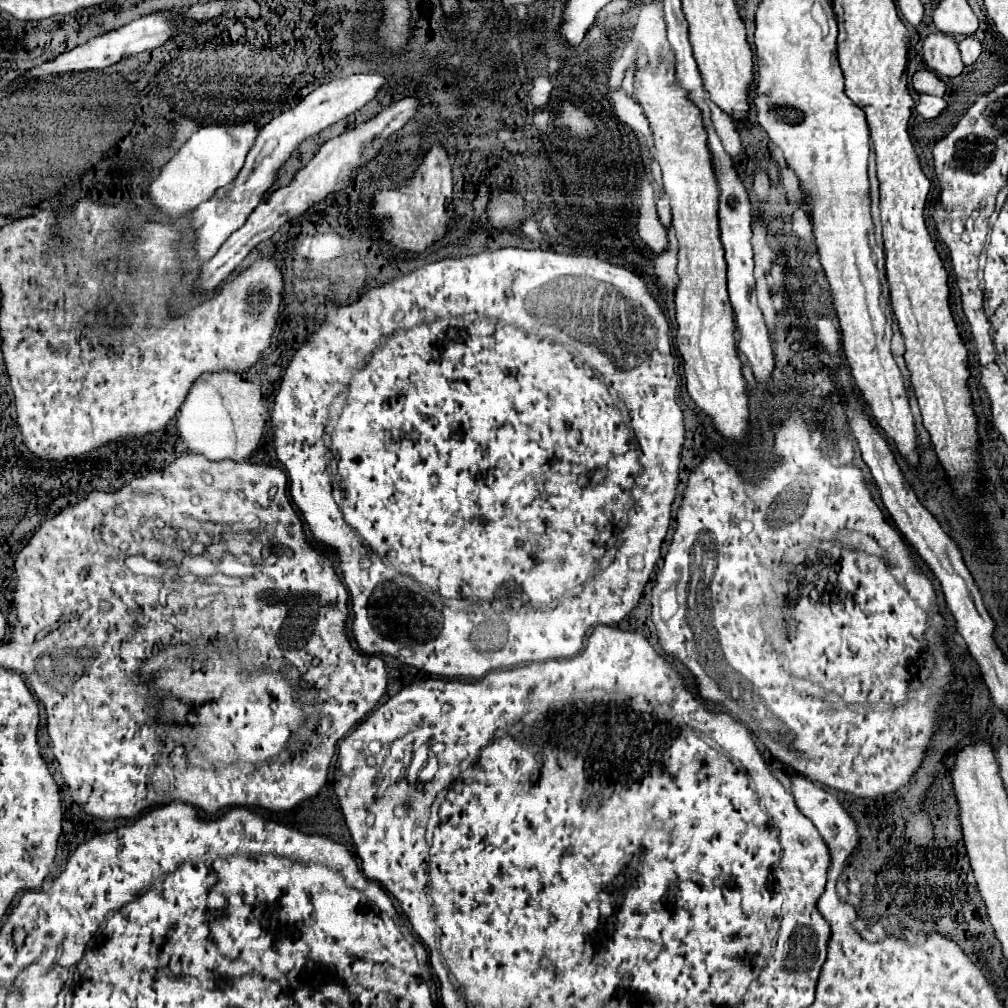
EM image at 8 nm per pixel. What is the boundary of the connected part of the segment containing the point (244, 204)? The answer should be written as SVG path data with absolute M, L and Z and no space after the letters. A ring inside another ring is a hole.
M368 70L362 74L352 74L352 76L346 76L340 80L332 80L328 84L318 86L312 94L302 98L296 108L282 112L280 116L270 120L266 126L262 126L236 180L224 188L218 188L216 194L208 202L200 204L192 212L190 226L196 232L196 246L194 246L196 258L200 258L202 262L210 260L218 252L218 248L226 242L226 238L244 226L250 212L264 200L264 194L274 186L280 168L286 164L286 160L292 156L292 152L306 138L320 134L330 124L340 122L354 110L362 108L366 102L370 102L376 96L378 88L384 82L386 82L386 78L376 70Z

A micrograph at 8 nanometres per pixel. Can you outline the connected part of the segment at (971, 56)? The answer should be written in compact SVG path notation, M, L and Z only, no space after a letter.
M968 36L960 42L960 52L962 52L962 60L964 60L966 66L976 62L976 58L980 56L980 50L982 50L982 46L974 36Z

